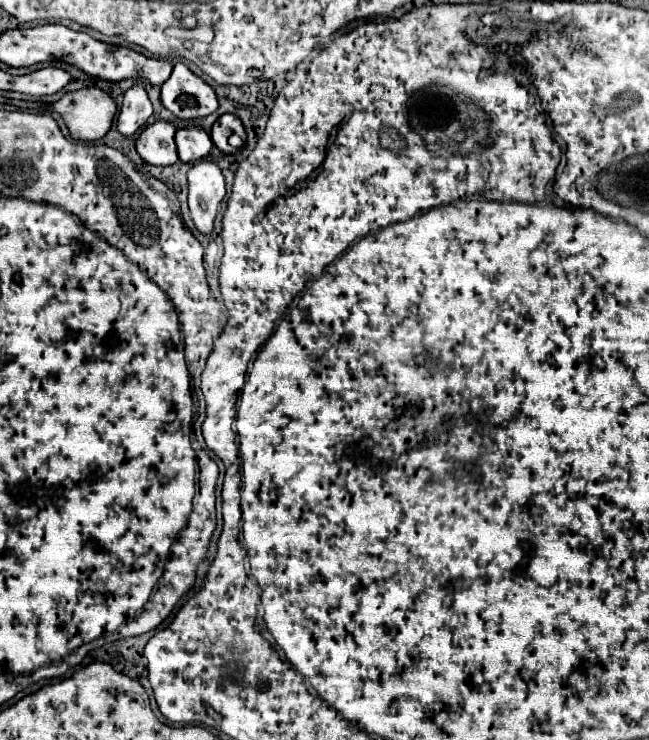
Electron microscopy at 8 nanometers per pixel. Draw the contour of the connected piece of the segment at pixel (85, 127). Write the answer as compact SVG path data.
M82 88L76 92L68 92L64 94L62 100L54 104L54 110L62 116L66 128L70 130L70 136L74 140L86 140L86 142L96 142L106 136L116 116L116 108L118 108L116 102L100 88Z

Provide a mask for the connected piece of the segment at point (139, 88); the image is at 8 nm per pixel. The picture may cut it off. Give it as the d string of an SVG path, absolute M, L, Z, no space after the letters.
M134 84L124 92L124 104L118 116L118 132L124 136L136 134L146 120L152 116L152 102L148 100L146 88L142 84Z

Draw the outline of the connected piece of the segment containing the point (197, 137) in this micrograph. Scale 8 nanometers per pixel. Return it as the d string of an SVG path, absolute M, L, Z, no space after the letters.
M198 126L180 128L176 132L176 146L182 162L198 162L208 156L212 148L212 138L206 130Z

